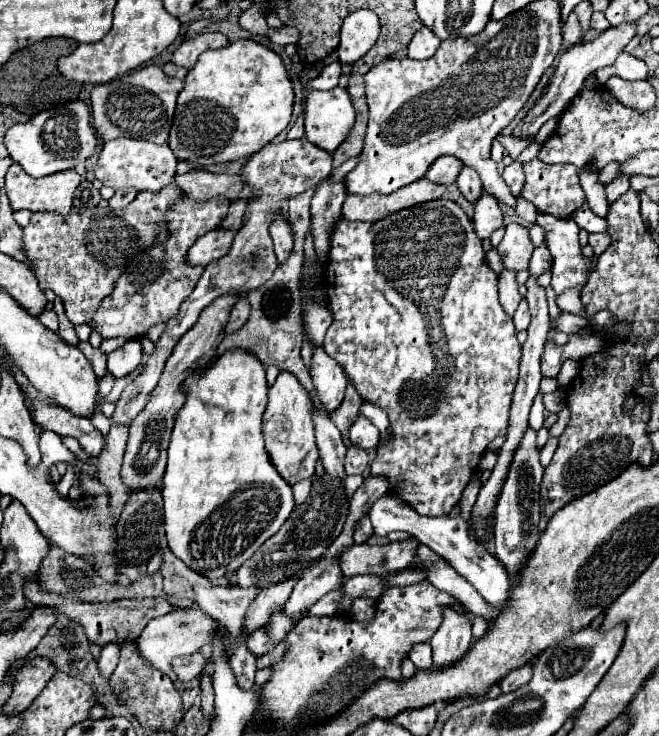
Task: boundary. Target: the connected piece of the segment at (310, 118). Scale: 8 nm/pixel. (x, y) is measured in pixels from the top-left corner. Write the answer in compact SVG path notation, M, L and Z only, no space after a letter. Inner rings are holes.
M346 88L310 92L306 98L306 138L322 150L334 152L354 124L354 106Z

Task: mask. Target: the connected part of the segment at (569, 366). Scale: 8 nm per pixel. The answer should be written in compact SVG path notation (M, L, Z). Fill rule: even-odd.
M566 360L564 362L564 366L562 366L562 370L558 372L558 382L560 382L560 388L564 386L564 384L568 384L570 380L574 380L576 376L578 376L578 362L574 362L574 360Z

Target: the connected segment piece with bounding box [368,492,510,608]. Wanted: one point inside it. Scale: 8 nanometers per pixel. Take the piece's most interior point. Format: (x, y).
(448, 537)

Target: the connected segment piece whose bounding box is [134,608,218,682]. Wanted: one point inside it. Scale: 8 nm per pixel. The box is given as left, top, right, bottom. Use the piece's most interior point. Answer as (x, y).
(179, 633)

